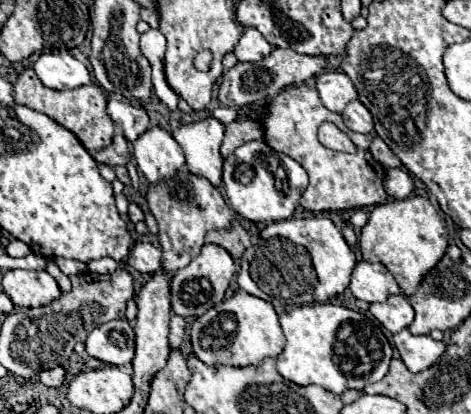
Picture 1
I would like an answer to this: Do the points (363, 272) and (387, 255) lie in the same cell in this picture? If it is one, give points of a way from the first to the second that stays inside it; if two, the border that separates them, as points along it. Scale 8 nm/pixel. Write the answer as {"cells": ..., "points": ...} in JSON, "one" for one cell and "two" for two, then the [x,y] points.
{"cells":"two","points":[[362,259],[385,265],[386,269],[392,273],[394,279],[398,282],[402,293]]}

